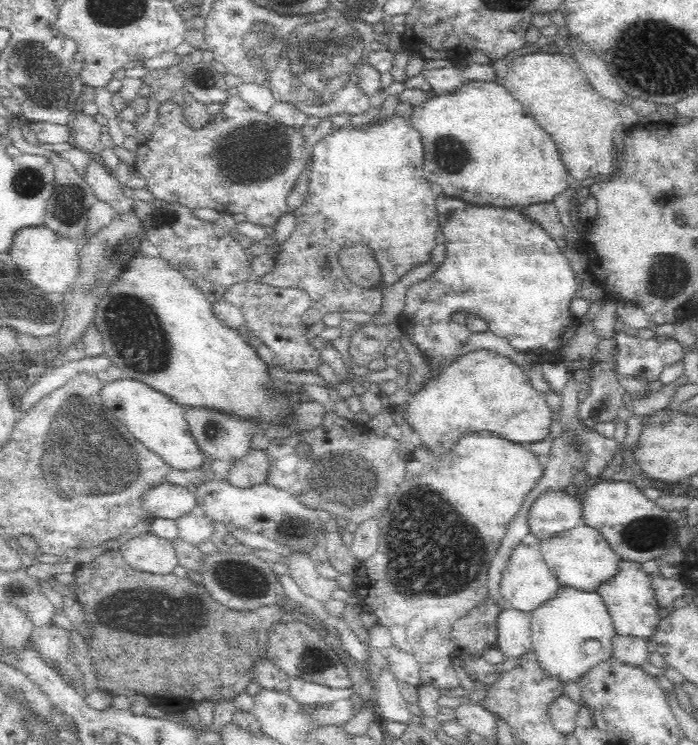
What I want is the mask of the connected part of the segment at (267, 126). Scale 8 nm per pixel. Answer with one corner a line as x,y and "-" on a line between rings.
234,91
230,98
223,103
220,112
211,115
210,123
202,129
195,130
186,127
184,125
183,116
181,110
177,108
173,102
166,102
162,104
158,110
158,118
155,123
154,129
148,139
142,141
135,150
135,165
137,172
142,175
142,178
146,180
146,189
154,196
155,199
164,200
166,202
177,202
184,208
212,208
212,210
218,210
220,213
243,213
248,222
261,226
262,228
274,227
278,219
282,214
288,211
286,204
286,198
290,190
296,184
300,174
308,167
308,160
310,160
310,148
304,146
306,135
308,131
296,131
288,126
282,125
278,121
274,121
268,114
262,114
253,108
250,108

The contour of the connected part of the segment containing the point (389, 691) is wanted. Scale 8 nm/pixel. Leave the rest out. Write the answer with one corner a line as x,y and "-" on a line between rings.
381,669
374,706
384,723
392,720
411,726
412,714
408,712
408,703
402,698
400,684
389,669

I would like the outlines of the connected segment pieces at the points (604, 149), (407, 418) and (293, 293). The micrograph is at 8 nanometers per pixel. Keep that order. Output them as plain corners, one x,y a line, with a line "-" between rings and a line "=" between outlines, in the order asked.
534,52
534,54
514,54
508,57
506,70
500,70
502,76
499,82
536,120
539,128
556,142
564,166
568,169
569,176
577,183
584,178
594,178
612,172
612,137
616,128
622,124
618,116
618,104
607,98
602,98
596,89
589,83
588,77
582,71
581,65
572,57
570,52
548,54
=
473,350
451,360
449,366
441,370
438,376
411,396
402,416
404,422
412,428
416,443
437,458
448,456
456,442
469,433
491,433
528,447
532,442
547,438
552,422
552,414
544,394
532,387
527,381
527,374
509,358
489,350
=
240,280
238,284
230,285
223,294
223,299
232,306
238,307
243,311
245,324
251,328
262,342
274,352
271,365
278,365
288,371
313,371
316,372
317,364
322,362
320,351
308,343
306,336
306,325
303,323
303,316
310,308
310,297
301,290
295,288
274,288
261,282
251,280

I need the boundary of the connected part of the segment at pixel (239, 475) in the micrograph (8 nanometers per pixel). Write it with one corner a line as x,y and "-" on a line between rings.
250,449
241,461
231,463
227,481
234,488
248,489
267,483
270,461
262,449

